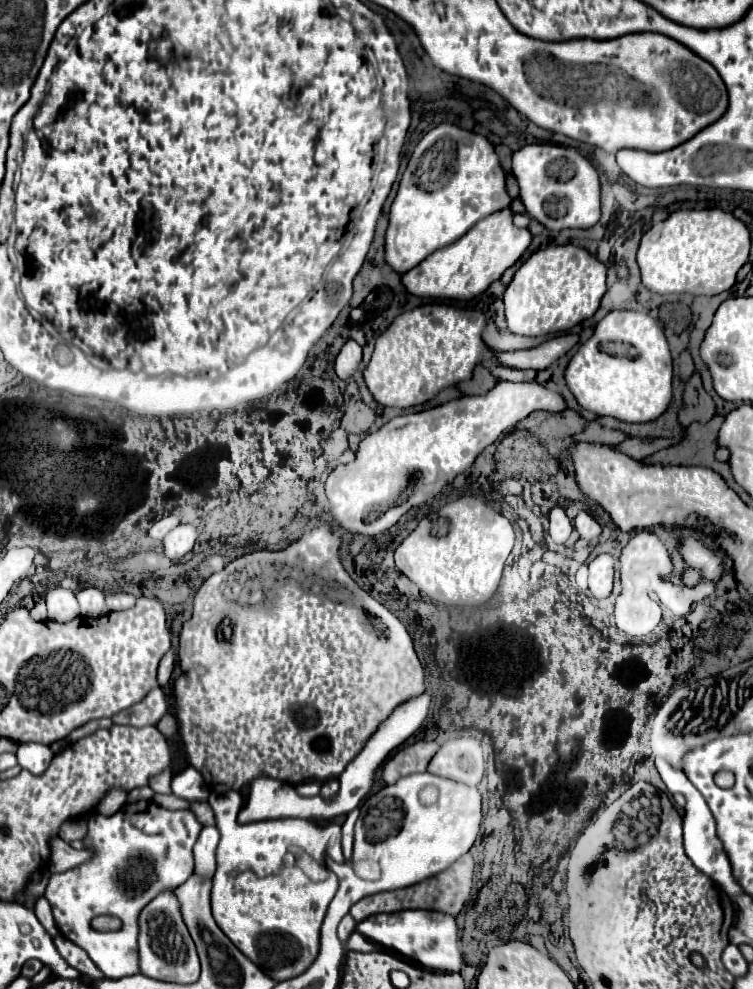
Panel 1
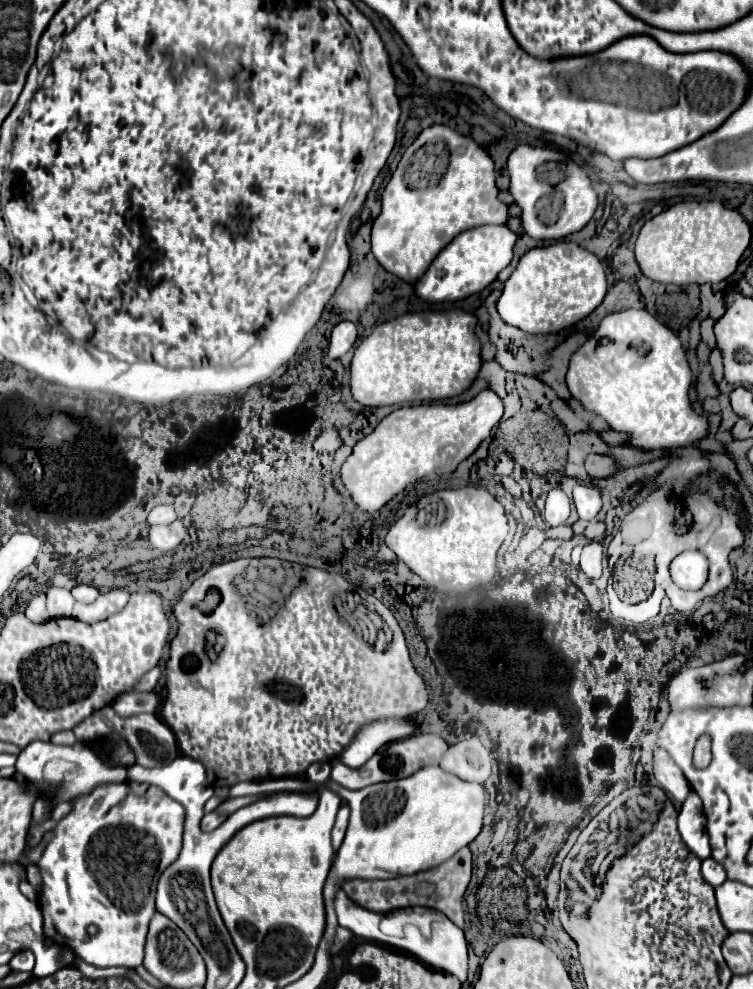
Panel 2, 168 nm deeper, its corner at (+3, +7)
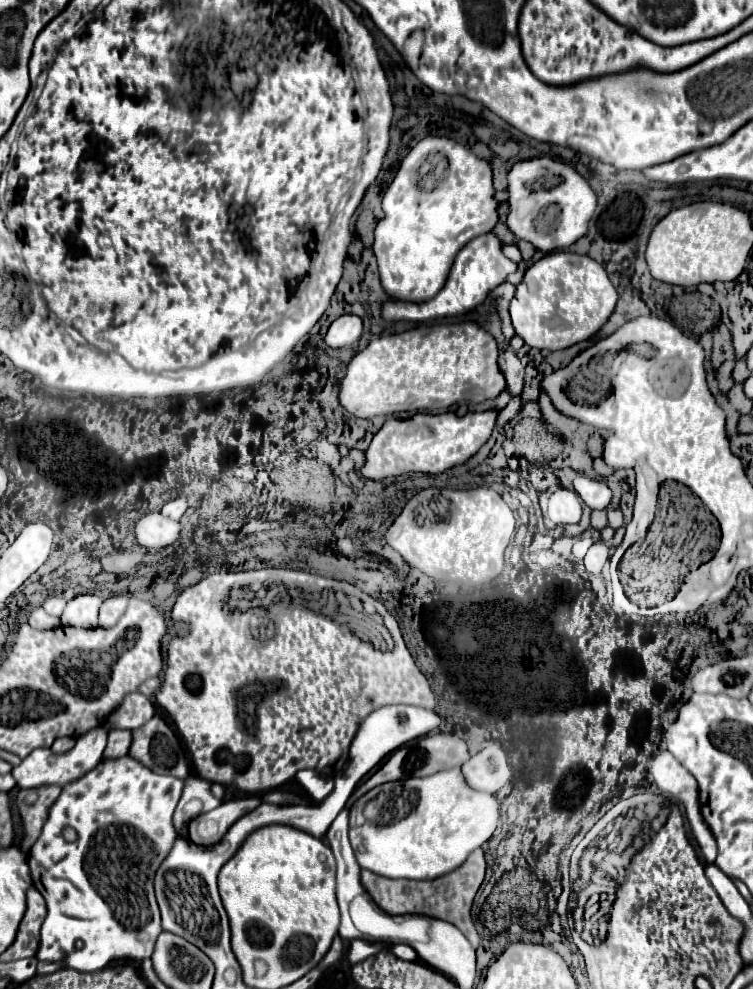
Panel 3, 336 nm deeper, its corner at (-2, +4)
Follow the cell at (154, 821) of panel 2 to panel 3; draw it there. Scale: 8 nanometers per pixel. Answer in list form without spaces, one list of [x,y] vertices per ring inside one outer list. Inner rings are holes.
[[[131,755],[101,759],[87,775],[61,789],[53,807],[49,807],[39,839],[29,851],[33,885],[47,901],[47,917],[41,927],[41,945],[37,953],[39,961],[59,963],[75,971],[97,971],[115,961],[139,963],[153,955],[155,939],[163,931],[153,893],[153,875],[177,837],[171,817],[181,791],[181,779],[157,775],[137,759],[131,759]],[[65,827],[77,831],[77,841],[67,843],[63,839]],[[75,941],[83,941],[81,951],[75,949]]]

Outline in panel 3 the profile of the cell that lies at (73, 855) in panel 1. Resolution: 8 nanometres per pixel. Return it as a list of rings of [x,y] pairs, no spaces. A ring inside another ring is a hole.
[[[95,727],[95,729],[87,731],[85,735],[81,735],[77,739],[77,745],[65,755],[55,755],[51,749],[35,749],[35,751],[31,751],[17,767],[11,769],[11,775],[15,777],[17,787],[23,787],[23,789],[51,785],[51,783],[57,783],[57,785],[63,787],[69,781],[75,781],[81,775],[85,775],[87,771],[91,771],[99,763],[99,759],[103,759],[105,745],[107,745],[107,729],[105,727]]]

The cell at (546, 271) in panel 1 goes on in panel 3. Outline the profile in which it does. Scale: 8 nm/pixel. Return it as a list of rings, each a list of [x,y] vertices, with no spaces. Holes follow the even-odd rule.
[[[557,251],[533,263],[511,301],[509,313],[515,333],[529,347],[561,351],[593,337],[611,317],[619,299],[617,289],[609,281],[603,265],[587,255]]]

